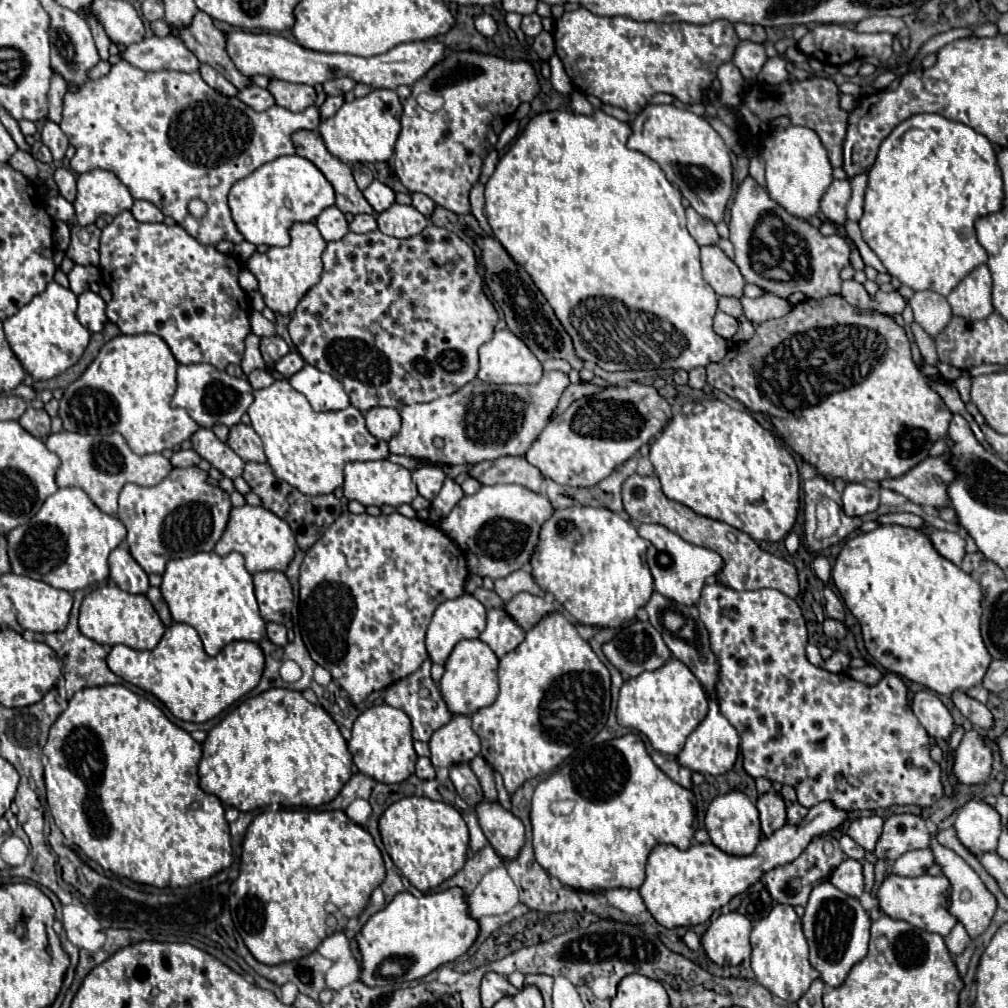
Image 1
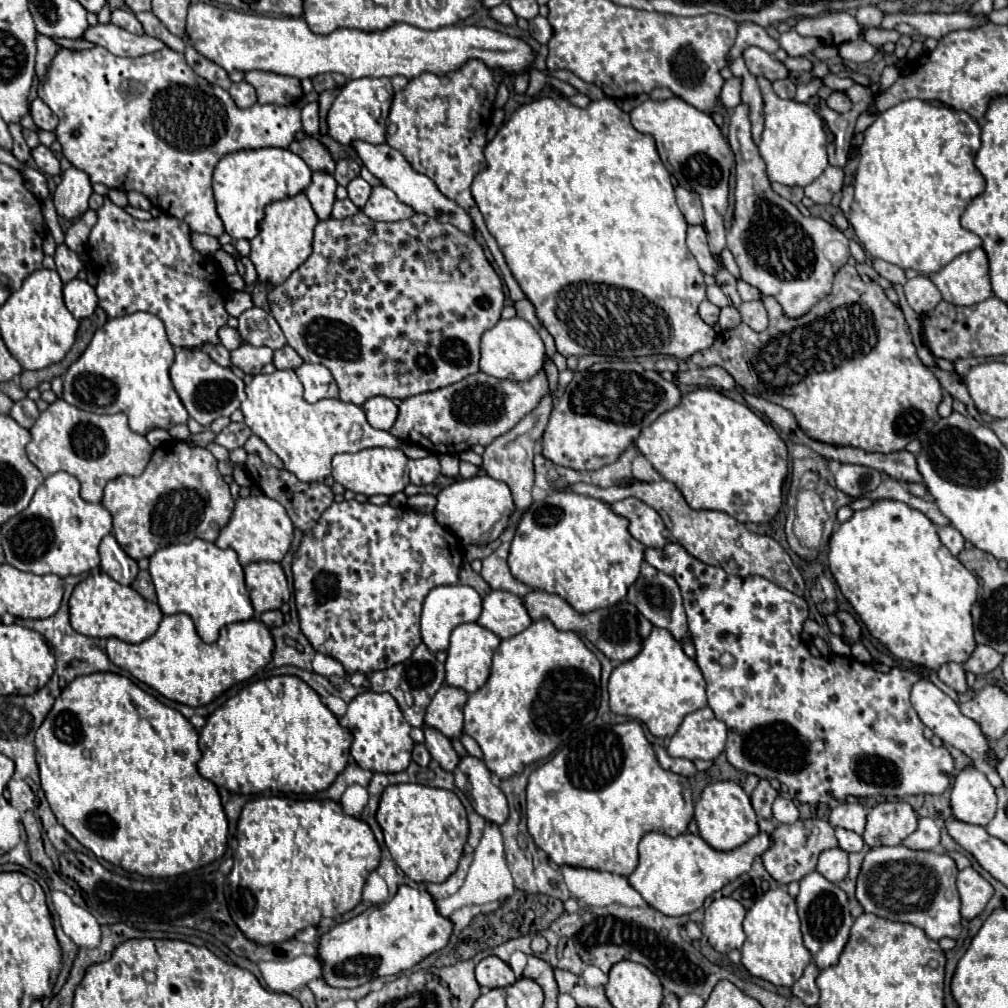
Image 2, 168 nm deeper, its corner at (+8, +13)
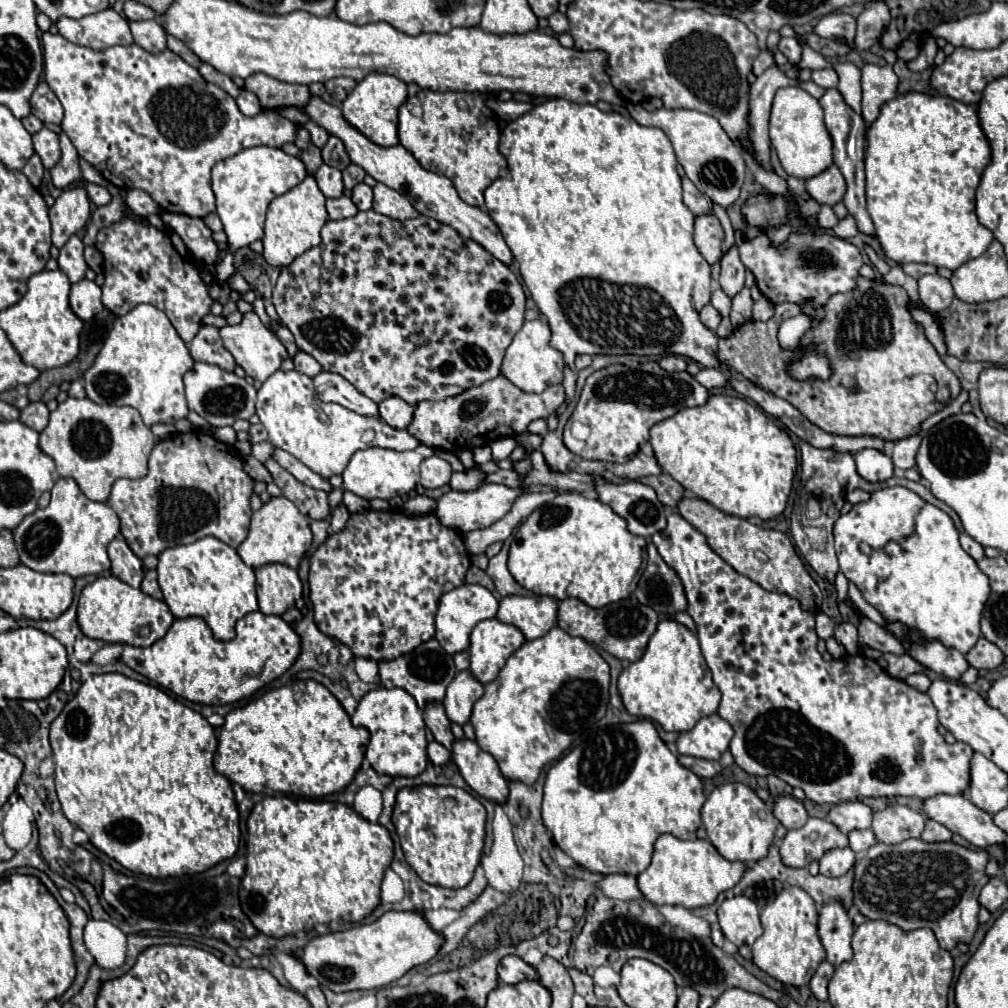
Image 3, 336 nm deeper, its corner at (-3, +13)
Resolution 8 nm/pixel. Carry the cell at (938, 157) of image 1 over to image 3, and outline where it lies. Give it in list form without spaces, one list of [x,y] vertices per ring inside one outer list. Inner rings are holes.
[[[907,93],[907,95],[899,95],[891,101],[887,101],[881,107],[881,113],[877,117],[877,121],[869,127],[867,131],[867,153],[865,153],[865,173],[867,173],[867,211],[873,219],[875,225],[875,237],[881,243],[881,249],[885,253],[885,257],[897,261],[897,263],[929,263],[935,267],[947,267],[951,271],[955,271],[957,267],[961,267],[965,261],[975,259],[979,255],[983,255],[987,251],[987,247],[993,241],[993,233],[983,227],[977,221],[975,215],[975,191],[981,183],[981,173],[987,167],[987,163],[991,161],[991,147],[989,141],[979,125],[979,117],[975,107],[963,105],[959,101],[951,101],[951,99],[941,99],[937,95],[925,95],[925,93]]]

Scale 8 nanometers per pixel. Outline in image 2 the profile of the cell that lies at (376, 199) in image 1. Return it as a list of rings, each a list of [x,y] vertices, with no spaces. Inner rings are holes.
[[[356,177],[354,181],[350,181],[350,185],[348,185],[346,189],[348,189],[348,199],[350,199],[358,209],[362,209],[362,207],[366,205],[366,201],[368,201],[368,197],[370,197],[370,191],[372,191],[372,187],[370,187],[362,177]]]

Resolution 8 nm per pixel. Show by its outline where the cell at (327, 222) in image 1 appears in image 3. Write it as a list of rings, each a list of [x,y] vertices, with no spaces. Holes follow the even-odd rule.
[[[323,163],[313,177],[315,177],[315,181],[317,181],[317,185],[319,185],[319,189],[323,191],[325,197],[337,199],[337,197],[343,195],[343,179],[341,179],[339,169]]]

